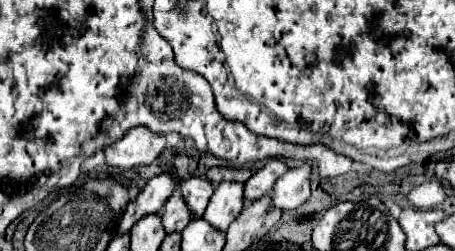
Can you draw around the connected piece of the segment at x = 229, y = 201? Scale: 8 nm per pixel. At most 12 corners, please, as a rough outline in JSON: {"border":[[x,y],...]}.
{"border":[[244,184],[216,186],[204,220],[226,232],[244,208]]}

